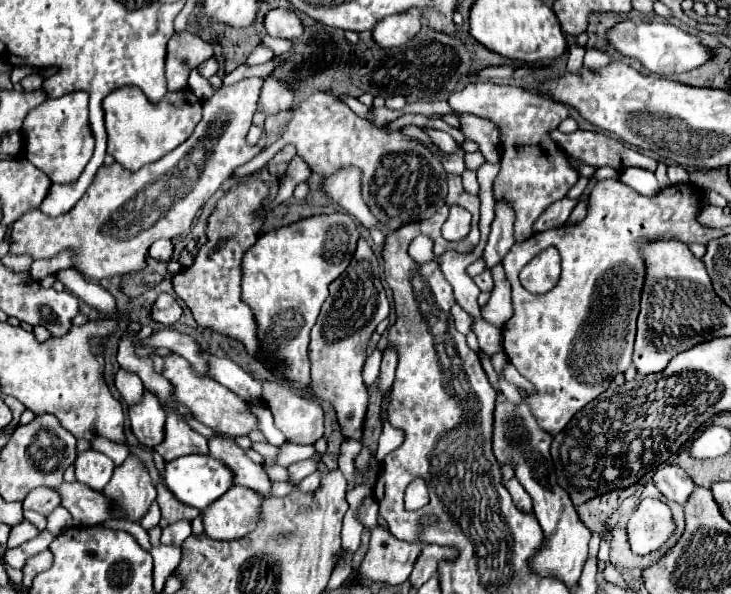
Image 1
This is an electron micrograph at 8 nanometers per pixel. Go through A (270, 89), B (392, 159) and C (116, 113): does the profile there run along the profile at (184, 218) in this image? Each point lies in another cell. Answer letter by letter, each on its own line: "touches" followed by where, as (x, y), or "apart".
A: touches (259, 93)
B: touches (246, 163)
C: touches (167, 152)

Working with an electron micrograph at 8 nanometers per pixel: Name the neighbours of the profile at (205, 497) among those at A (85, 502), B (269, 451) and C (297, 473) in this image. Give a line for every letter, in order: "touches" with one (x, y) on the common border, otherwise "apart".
A: apart
B: apart
C: apart

